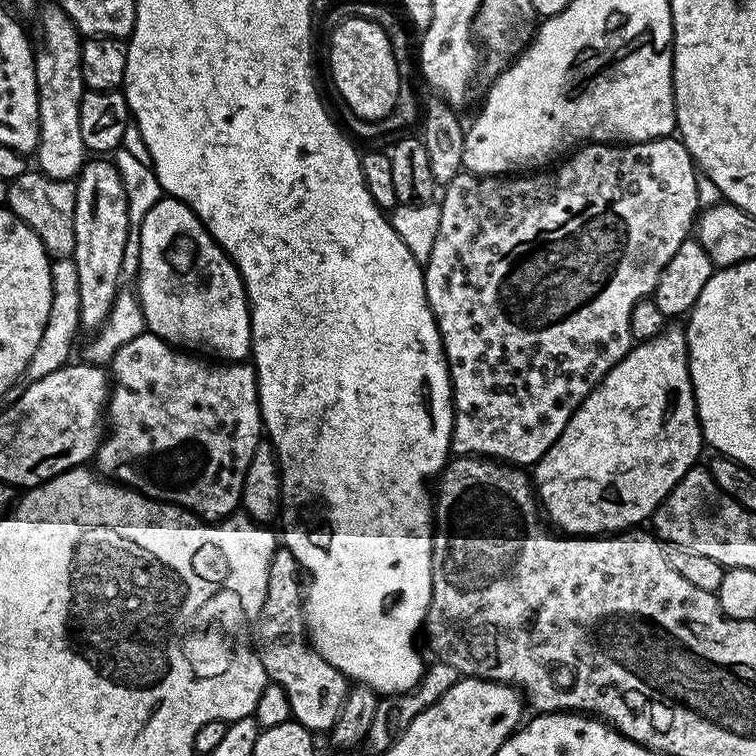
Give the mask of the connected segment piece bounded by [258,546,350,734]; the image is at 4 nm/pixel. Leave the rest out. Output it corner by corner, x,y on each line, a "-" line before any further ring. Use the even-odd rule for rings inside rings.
283,546
277,547
274,558
270,558
266,598
258,617
258,651
269,681
282,686
282,690
286,690
286,698
290,698
291,719
313,734
331,733
350,681
324,656
310,635
302,569
298,558
294,558
294,554

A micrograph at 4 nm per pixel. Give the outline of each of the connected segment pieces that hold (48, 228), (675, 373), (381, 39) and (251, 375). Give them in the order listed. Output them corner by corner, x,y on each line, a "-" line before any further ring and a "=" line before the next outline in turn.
29,170
9,183
6,207
19,220
26,222
26,226
30,226
30,230
34,230
34,234
38,234
49,257
68,258
71,257
76,241
74,238
75,201
76,186
73,181
55,180
44,176
39,170
=
668,326
654,338
641,340
633,346
631,350
624,355
622,362
618,362
612,367
612,369
596,383
596,389
574,410
570,422
566,422
562,434
558,434
554,446
550,446
550,450
546,450
546,454
542,454
540,461
534,465
534,491
538,497
538,504
542,509
543,515
547,517
561,533
570,536
589,537
632,530
637,526
643,525
640,523
642,523
644,519
647,521
649,517
653,515
659,505
670,495
672,488
675,487
676,484
684,478
684,475
699,461
696,459
700,456
700,448
702,449
702,433
700,431
700,419
696,413
696,395
692,389
690,366
688,365
688,338
683,327
672,328
672,326
=
354,18
343,20
331,29
332,41
328,44
328,64
332,67
332,80
348,108
364,122
386,120
401,103
400,75
390,46
390,38
369,20
=
145,330
142,335
130,338
130,342
126,342
126,346
119,348
112,356
110,380
111,392
106,405
110,431
101,439
100,446
96,450
95,471
109,481
123,484
125,488
133,488
136,492
141,492
143,496
148,496
152,500
175,504
177,508
183,508
208,522
219,522
233,515
240,508
240,495
242,494
242,482
246,478
246,466
250,466
250,458
254,458
254,450
262,443
260,399
258,398
255,367
248,362
213,362
211,359
201,358
199,355
189,354
184,350
177,350
162,338
158,338
153,332

